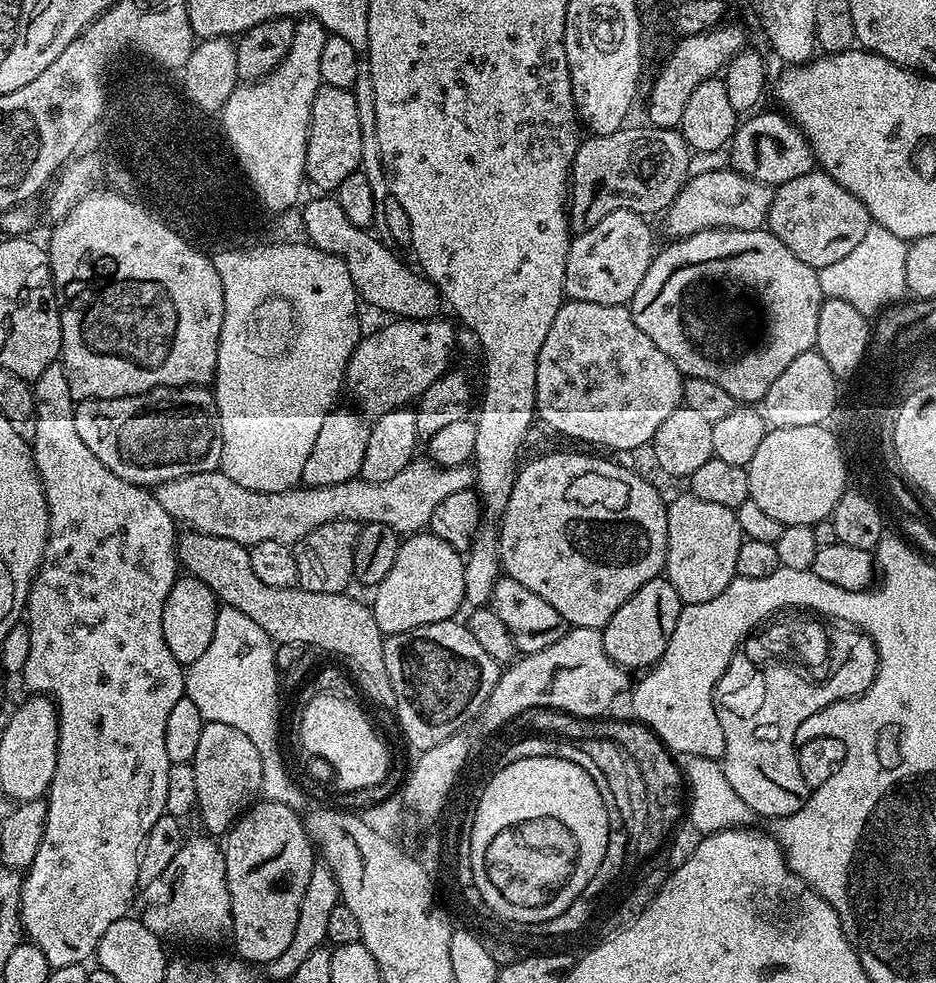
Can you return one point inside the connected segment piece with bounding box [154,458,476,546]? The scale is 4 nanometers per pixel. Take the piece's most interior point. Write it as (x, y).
(212, 503)

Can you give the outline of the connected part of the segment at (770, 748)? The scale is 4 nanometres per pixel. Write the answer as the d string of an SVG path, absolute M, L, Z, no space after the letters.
M756 720L749 724L738 724L736 734L732 734L730 744L724 744L724 754L722 757L722 767L726 782L734 786L734 794L746 802L749 813L760 816L772 816L779 818L781 816L793 816L807 802L810 795L810 789L806 786L806 778L802 778L802 770L798 770L798 758L796 757L797 749L789 737L777 734L772 730L763 730L759 732Z

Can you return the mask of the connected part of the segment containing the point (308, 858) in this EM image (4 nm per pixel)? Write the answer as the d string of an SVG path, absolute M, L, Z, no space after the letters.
M261 799L241 815L222 840L232 903L231 939L236 940L235 955L252 966L278 958L290 946L294 926L298 926L298 906L314 863L314 845L300 815L282 802Z

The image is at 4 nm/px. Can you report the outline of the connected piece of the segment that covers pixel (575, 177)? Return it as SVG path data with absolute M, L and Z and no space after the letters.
M625 126L614 134L581 139L568 177L566 211L573 233L593 228L614 210L630 210L648 218L651 212L667 212L674 202L690 176L689 146L676 128L643 127Z

